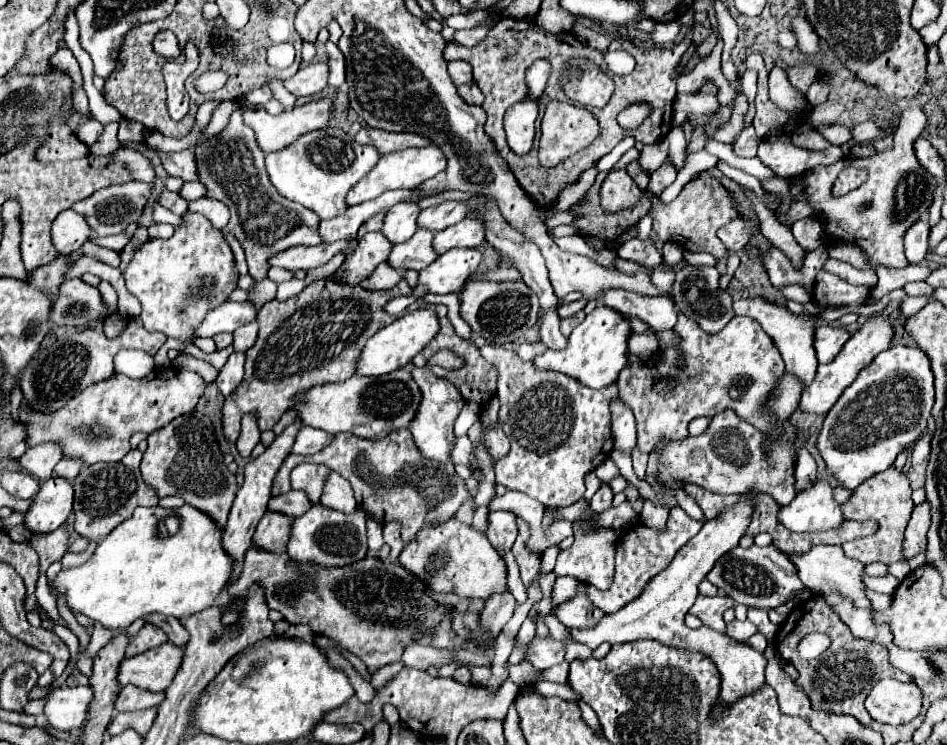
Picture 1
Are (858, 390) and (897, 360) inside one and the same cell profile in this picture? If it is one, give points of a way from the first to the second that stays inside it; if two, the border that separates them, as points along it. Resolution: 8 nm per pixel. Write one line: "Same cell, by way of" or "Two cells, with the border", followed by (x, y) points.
Same cell, by way of (875, 376)

